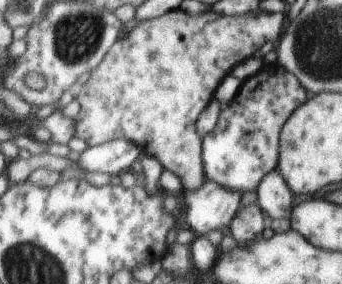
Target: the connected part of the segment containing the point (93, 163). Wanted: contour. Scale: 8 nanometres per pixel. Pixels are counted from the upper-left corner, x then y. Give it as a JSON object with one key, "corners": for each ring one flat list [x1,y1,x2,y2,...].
{"corners":[[124,138,111,139,104,144,87,147,80,153,78,166,87,172,104,172,114,176,118,172,130,170,132,162,141,152]]}

